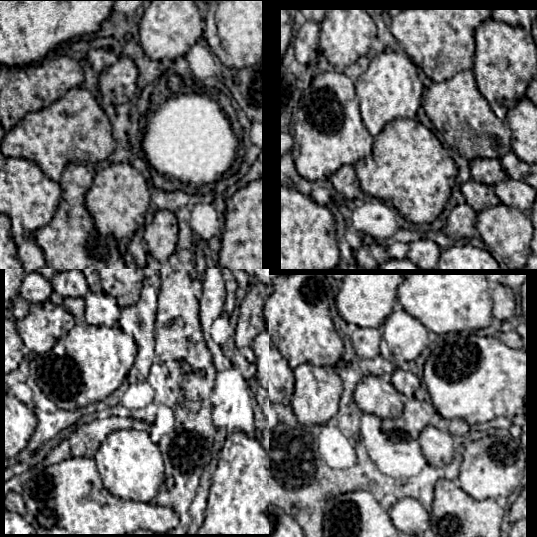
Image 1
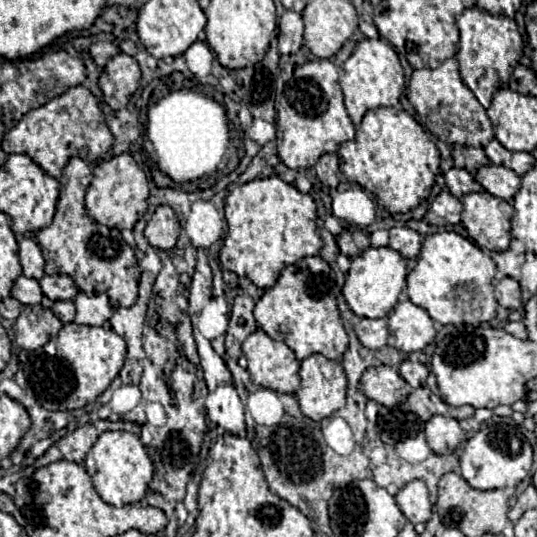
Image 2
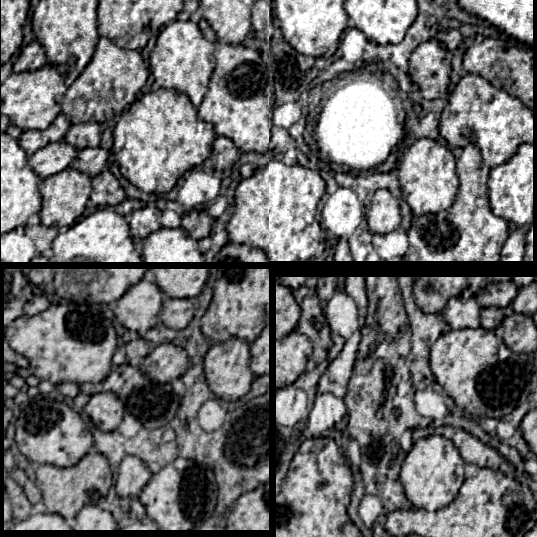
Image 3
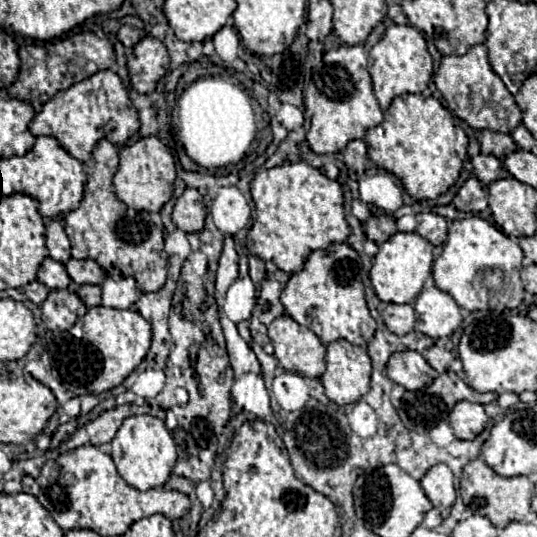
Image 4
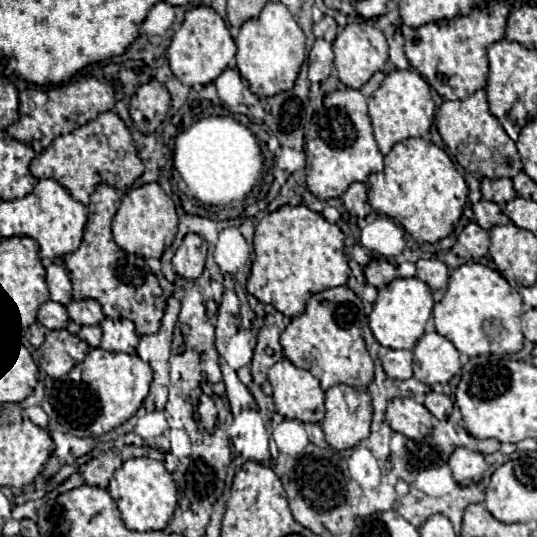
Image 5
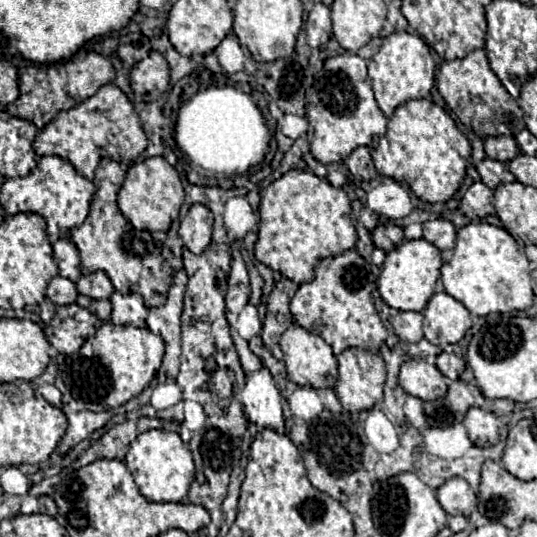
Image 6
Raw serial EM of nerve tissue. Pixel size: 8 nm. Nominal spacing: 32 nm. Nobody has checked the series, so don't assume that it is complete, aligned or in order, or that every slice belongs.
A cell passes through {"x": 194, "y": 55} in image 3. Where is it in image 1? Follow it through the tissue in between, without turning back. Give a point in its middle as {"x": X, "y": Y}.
{"x": 391, "y": 89}

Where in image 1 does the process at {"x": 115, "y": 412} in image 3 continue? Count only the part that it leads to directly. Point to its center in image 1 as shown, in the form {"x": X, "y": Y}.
{"x": 437, "y": 446}

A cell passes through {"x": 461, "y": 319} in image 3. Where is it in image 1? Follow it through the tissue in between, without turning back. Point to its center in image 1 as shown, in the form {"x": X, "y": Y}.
{"x": 103, "y": 310}

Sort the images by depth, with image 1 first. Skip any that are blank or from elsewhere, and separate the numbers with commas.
1, 6, 5, 2, 4, 3

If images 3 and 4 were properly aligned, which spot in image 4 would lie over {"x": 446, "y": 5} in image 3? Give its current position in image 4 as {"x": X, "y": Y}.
{"x": 134, "y": 1}

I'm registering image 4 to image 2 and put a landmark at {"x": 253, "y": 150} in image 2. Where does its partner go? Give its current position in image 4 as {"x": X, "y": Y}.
{"x": 281, "y": 135}

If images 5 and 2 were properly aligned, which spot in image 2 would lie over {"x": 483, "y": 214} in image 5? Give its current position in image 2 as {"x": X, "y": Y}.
{"x": 455, "y": 182}

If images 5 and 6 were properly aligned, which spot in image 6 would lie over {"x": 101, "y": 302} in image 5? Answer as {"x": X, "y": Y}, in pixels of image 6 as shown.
{"x": 110, "y": 276}

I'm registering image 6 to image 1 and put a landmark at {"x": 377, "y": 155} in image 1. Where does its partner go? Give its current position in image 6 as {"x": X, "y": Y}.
{"x": 391, "y": 136}

